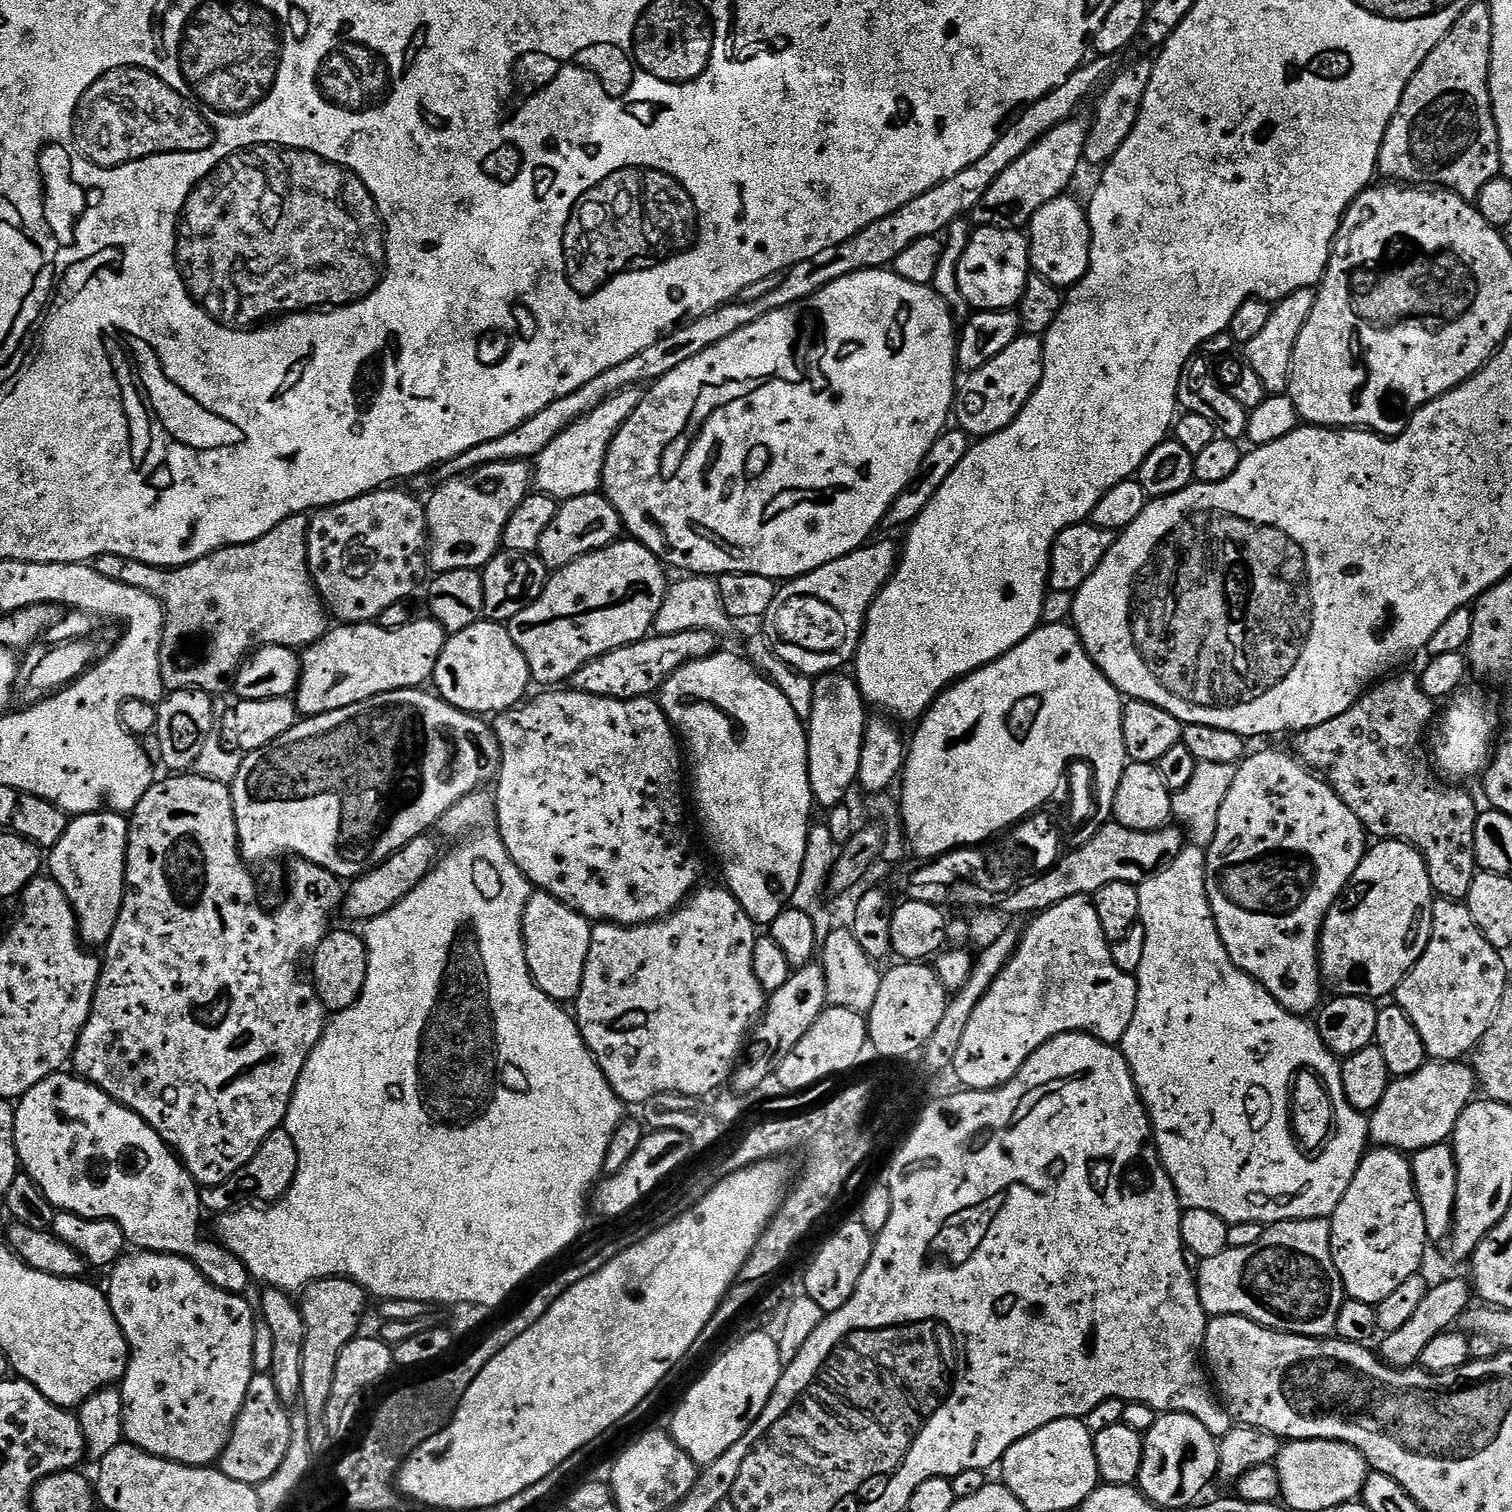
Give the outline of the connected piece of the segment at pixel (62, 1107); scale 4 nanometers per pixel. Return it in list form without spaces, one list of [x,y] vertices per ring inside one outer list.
[[[61,1070],[55,1076],[48,1076],[42,1082],[38,1082],[38,1086],[34,1086],[24,1096],[19,1097],[18,1103],[15,1105],[14,1138],[16,1139],[16,1159],[19,1167],[22,1169],[23,1175],[27,1176],[39,1188],[41,1195],[52,1204],[52,1207],[56,1209],[57,1213],[72,1212],[73,1215],[81,1216],[87,1220],[113,1220],[124,1231],[125,1241],[133,1249],[141,1252],[161,1252],[162,1254],[170,1254],[171,1256],[185,1256],[186,1259],[196,1265],[196,1269],[211,1284],[236,1286],[232,1284],[249,1283],[248,1267],[237,1258],[235,1253],[216,1242],[211,1242],[212,1244],[200,1244],[201,1189],[189,1174],[188,1169],[174,1155],[172,1149],[164,1143],[161,1136],[142,1117],[134,1114],[129,1108],[123,1108],[116,1100],[111,1100],[100,1088],[95,1088],[93,1084],[89,1084],[88,1081],[80,1079],[75,1074],[69,1074],[67,1076],[66,1073],[67,1071]]]

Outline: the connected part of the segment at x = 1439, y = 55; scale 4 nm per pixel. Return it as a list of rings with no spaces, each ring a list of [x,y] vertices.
[[[1474,2],[1454,22],[1454,26],[1444,35],[1442,42],[1422,62],[1422,66],[1410,78],[1406,90],[1402,94],[1402,102],[1398,102],[1398,110],[1394,110],[1394,118],[1386,130],[1386,134],[1380,143],[1380,153],[1376,163],[1379,175],[1393,176],[1393,181],[1403,182],[1408,186],[1443,186],[1465,198],[1474,198],[1501,171],[1500,143],[1496,138],[1496,123],[1492,117],[1492,103],[1490,102],[1490,90],[1488,89],[1488,71],[1490,70],[1490,58],[1492,57],[1492,12],[1487,3]]]

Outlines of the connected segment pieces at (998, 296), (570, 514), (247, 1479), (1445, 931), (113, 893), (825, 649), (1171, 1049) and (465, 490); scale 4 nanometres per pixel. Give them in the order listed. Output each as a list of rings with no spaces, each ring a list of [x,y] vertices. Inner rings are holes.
[[[977,227],[958,262],[958,290],[965,305],[982,312],[1003,312],[1017,307],[1030,275],[1028,237],[1015,228]]]
[[[600,492],[582,494],[578,498],[570,498],[563,501],[557,507],[550,526],[540,539],[538,555],[540,561],[550,570],[565,568],[570,562],[574,562],[580,556],[602,550],[606,546],[616,543],[621,539],[622,525],[618,510],[608,500],[608,497]]]
[[[253,1375],[250,1390],[246,1390],[246,1402],[232,1428],[232,1436],[224,1447],[218,1467],[234,1482],[260,1485],[270,1478],[286,1456],[289,1425],[285,1423],[286,1405],[281,1400],[271,1375]]]
[[[1437,899],[1431,916],[1432,941],[1425,943],[1422,958],[1397,986],[1394,1000],[1414,1022],[1429,1057],[1436,1062],[1456,1062],[1475,1049],[1490,1026],[1506,986],[1504,960],[1474,926],[1467,903]]]
[[[107,810],[71,817],[66,830],[47,853],[47,871],[66,894],[76,915],[78,935],[85,945],[107,945],[118,922],[127,857],[128,820],[121,813]]]
[[[869,543],[863,548],[856,548],[850,554],[838,558],[834,562],[826,562],[805,576],[797,576],[789,580],[777,591],[774,602],[770,602],[770,610],[762,617],[762,635],[772,648],[772,653],[783,664],[813,678],[835,673],[844,663],[851,661],[860,644],[860,633],[864,628],[864,618],[868,615],[868,607],[884,584],[892,577],[898,559],[897,545]]]
[[[1185,846],[1173,860],[1164,867],[1147,876],[1140,885],[1138,902],[1140,903],[1139,923],[1144,927],[1144,945],[1142,946],[1142,962],[1135,972],[1136,977],[1136,1005],[1134,1018],[1130,1018],[1130,1026],[1126,1026],[1126,1034],[1118,1045],[1124,1053],[1126,1062],[1132,1071],[1136,1088],[1140,1091],[1140,1101],[1148,1111],[1148,1121],[1152,1124],[1152,1139],[1156,1146],[1156,1153],[1160,1155],[1160,1164],[1166,1170],[1170,1182],[1180,1199],[1181,1209],[1210,1210],[1226,1223],[1258,1222],[1262,1225],[1281,1224],[1287,1220],[1319,1220],[1331,1217],[1333,1210],[1342,1202],[1354,1174],[1358,1170],[1360,1160],[1369,1143],[1369,1117],[1363,1112],[1351,1108],[1348,1099],[1342,1090],[1342,1064],[1331,1050],[1326,1047],[1320,1037],[1320,1031],[1311,1019],[1296,1016],[1288,1012],[1259,982],[1248,976],[1230,958],[1226,946],[1220,940],[1216,919],[1212,916],[1212,907],[1206,894],[1206,852],[1203,848]],[[1297,1065],[1312,1065],[1313,1069],[1324,1077],[1327,1088],[1331,1089],[1332,1100],[1335,1100],[1335,1117],[1338,1122],[1338,1136],[1344,1141],[1329,1139],[1326,1147],[1319,1154],[1313,1155],[1310,1160],[1307,1155],[1299,1152],[1296,1138],[1290,1127],[1290,1112],[1286,1101],[1290,1096],[1290,1085],[1293,1083]]]
[[[522,460],[484,464],[480,468],[475,468],[473,472],[455,476],[453,480],[445,480],[432,494],[433,496],[426,500],[427,539],[430,541],[430,551],[427,553],[426,560],[430,568],[433,568],[431,571],[439,574],[463,568],[480,570],[492,561],[497,552],[501,551],[504,527],[510,522],[516,507],[530,494],[530,468]]]

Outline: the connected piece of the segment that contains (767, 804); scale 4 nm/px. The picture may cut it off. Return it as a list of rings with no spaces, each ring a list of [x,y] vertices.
[[[717,650],[714,655],[701,660],[689,660],[678,671],[672,673],[662,685],[658,693],[658,703],[686,749],[687,763],[688,760],[692,763],[692,796],[696,799],[696,816],[700,819],[700,828],[704,831],[704,836],[708,839],[721,870],[724,871],[723,883],[732,897],[740,903],[742,910],[746,910],[753,924],[771,926],[774,918],[778,918],[778,914],[782,914],[784,909],[789,907],[806,858],[806,842],[810,821],[813,819],[812,808],[814,809],[812,791],[808,789],[808,734],[801,713],[794,706],[790,706],[786,694],[782,694],[782,690],[778,690],[778,686],[773,684],[771,679],[761,675],[743,655],[740,656]]]

